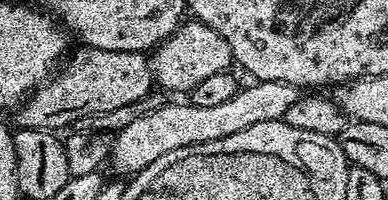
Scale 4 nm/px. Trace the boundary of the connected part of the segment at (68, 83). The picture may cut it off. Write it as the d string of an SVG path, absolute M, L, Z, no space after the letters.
M91 47L81 49L67 63L16 108L18 128L57 133L60 132L60 127L72 128L73 123L88 114L107 113L108 110L139 102L140 99L147 98L155 87L153 64L140 51L119 53Z

